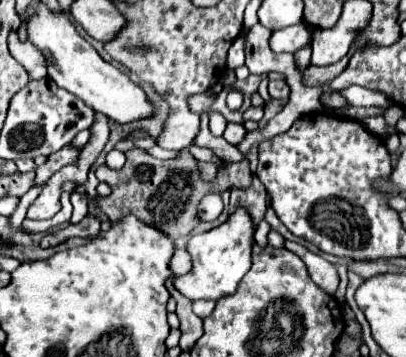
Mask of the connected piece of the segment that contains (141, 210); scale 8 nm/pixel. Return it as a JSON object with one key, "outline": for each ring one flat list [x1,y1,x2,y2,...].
{"outline":[[133,149,127,153,127,163,119,171,97,173,97,179,105,181,113,189,109,197,99,199,101,211,111,221,121,219,125,213,133,213,147,225,153,225,155,229,169,233,169,237,173,239,179,239,189,235,199,225,197,205,201,197,209,193,209,189,217,189,217,193,223,193,229,187,249,187,251,171,247,161,227,163,225,171,219,171,211,183,203,183,197,171,197,159,191,153,179,153,169,161,161,161,161,159,153,159,141,149]]}

